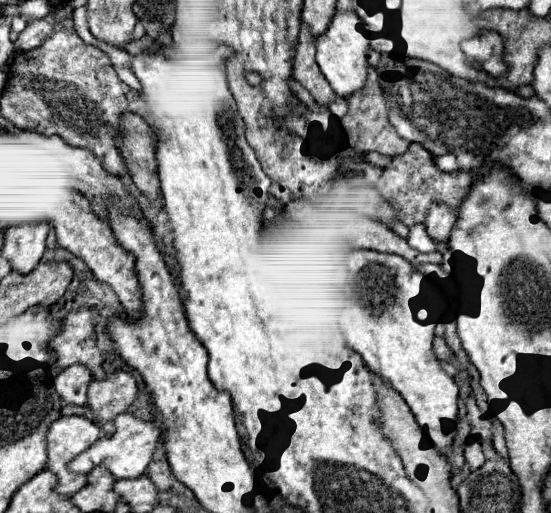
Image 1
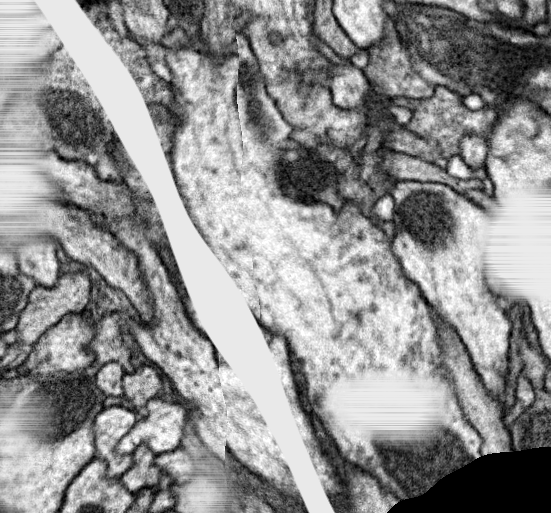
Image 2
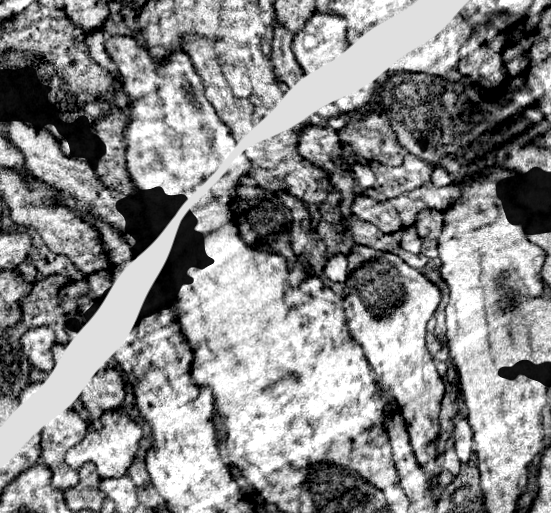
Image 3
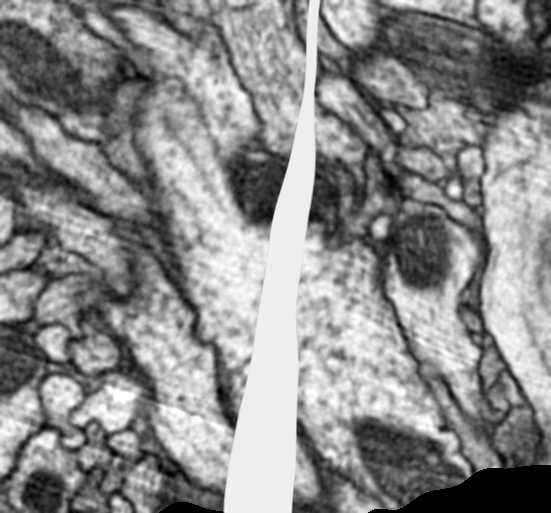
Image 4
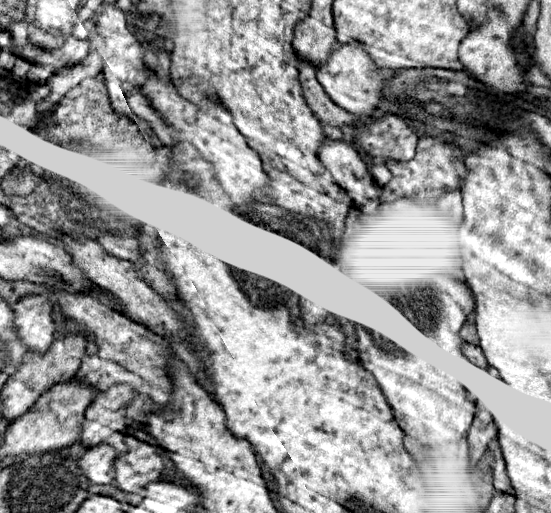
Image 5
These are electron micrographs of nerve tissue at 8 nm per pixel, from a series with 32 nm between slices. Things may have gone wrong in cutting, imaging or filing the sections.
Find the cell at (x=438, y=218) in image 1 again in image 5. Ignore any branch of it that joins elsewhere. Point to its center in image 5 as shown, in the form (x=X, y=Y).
(x=450, y=205)

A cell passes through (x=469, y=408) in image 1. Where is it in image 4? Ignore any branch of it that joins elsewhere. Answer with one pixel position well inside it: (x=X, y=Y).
(x=509, y=384)

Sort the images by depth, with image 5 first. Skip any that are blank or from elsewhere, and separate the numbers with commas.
5, 4, 3, 2, 1

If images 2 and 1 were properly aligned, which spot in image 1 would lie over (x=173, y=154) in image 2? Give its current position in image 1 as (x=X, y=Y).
(x=162, y=173)

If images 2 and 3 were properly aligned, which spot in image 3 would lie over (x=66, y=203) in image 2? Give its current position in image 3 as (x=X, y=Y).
(x=23, y=171)

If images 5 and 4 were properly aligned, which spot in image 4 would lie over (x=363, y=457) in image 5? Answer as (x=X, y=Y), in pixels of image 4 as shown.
(x=379, y=384)

